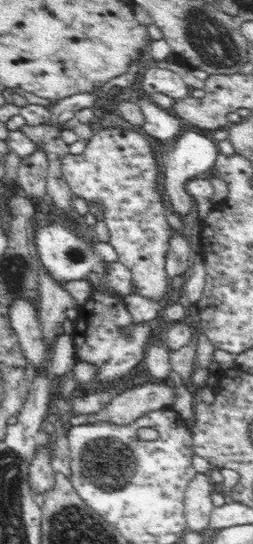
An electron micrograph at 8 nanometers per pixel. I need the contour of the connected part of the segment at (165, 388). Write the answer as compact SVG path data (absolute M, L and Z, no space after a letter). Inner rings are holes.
M169 381L162 383L146 383L133 387L112 398L112 400L96 413L69 416L69 423L78 426L96 421L106 421L125 425L136 420L143 413L169 408L175 402L173 385Z

